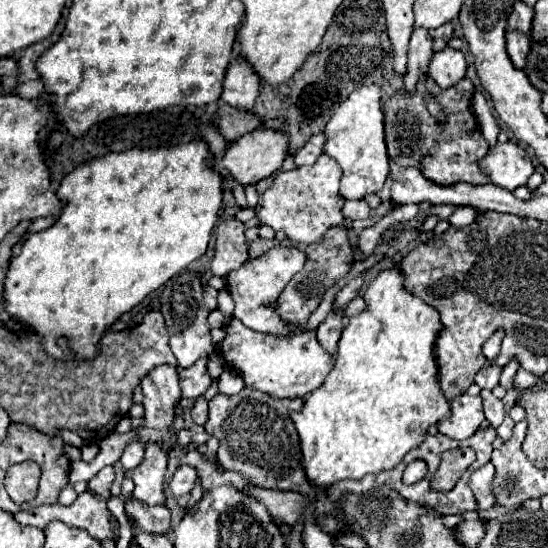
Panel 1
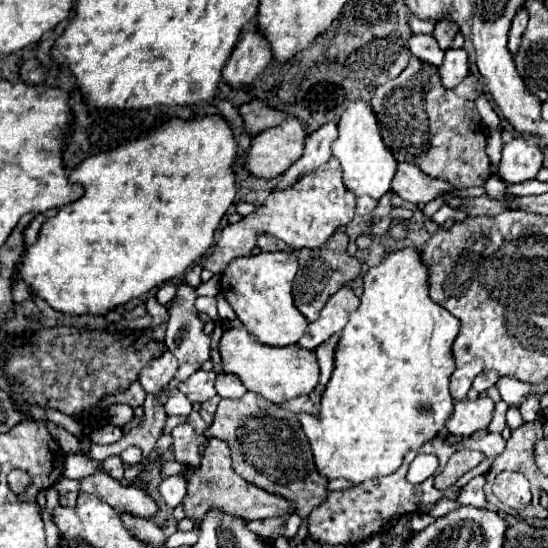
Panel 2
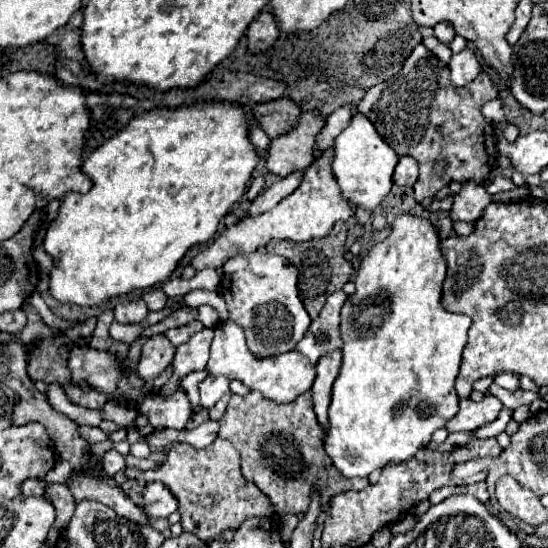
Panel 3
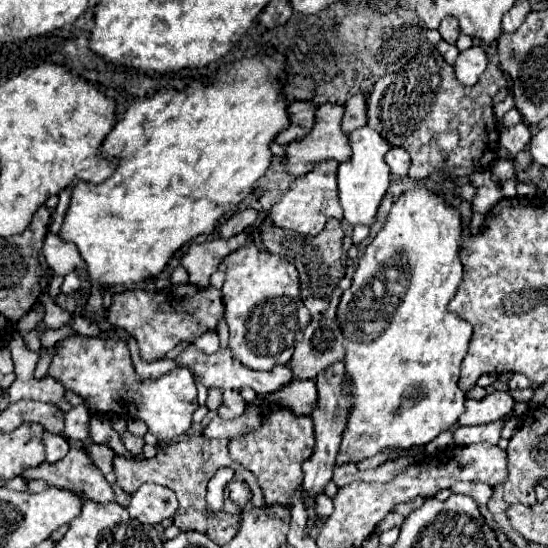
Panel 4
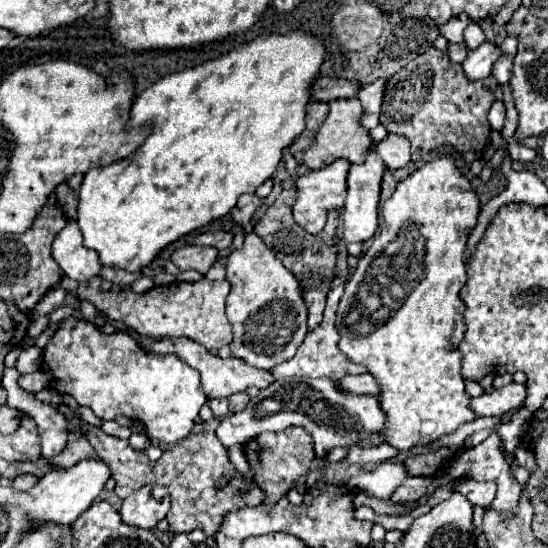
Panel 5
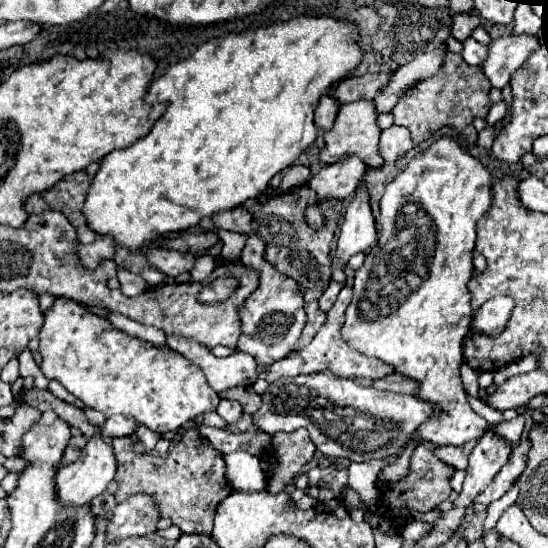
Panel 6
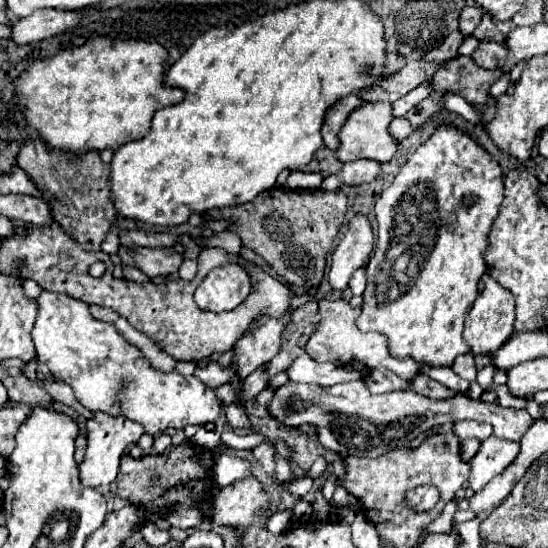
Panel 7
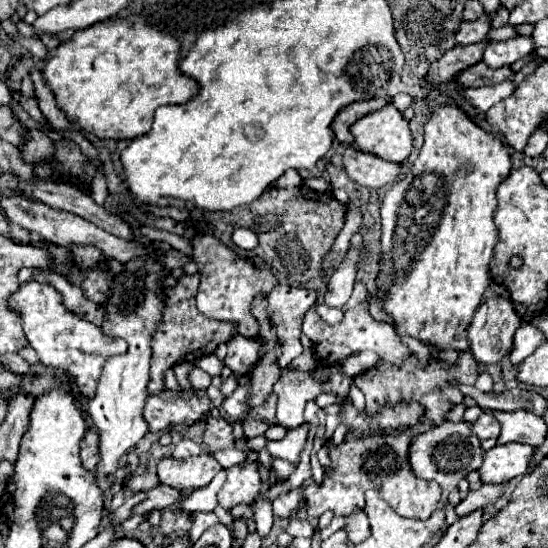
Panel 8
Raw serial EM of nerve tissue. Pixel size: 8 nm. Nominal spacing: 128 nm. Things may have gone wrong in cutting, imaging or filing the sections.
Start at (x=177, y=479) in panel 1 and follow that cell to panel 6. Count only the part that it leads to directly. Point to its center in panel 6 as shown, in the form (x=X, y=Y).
(x=138, y=517)

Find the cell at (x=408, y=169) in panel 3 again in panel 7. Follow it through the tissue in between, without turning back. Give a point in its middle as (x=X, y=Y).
(x=400, y=129)

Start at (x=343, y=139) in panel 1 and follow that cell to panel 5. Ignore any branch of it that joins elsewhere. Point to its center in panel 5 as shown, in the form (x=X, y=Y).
(x=361, y=221)

